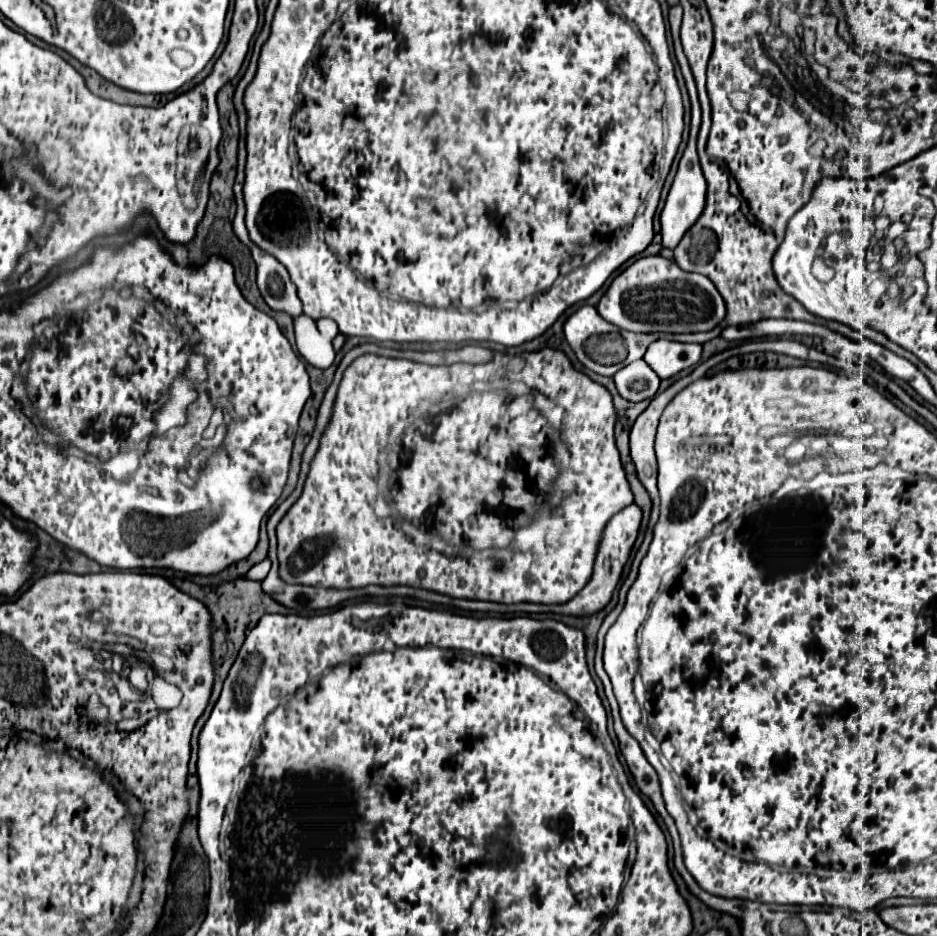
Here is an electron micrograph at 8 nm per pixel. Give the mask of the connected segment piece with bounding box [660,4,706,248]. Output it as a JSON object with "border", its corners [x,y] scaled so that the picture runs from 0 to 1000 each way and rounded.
{"border":[[[721,4],[715,9],[713,13],[713,24],[715,24],[715,34],[717,34],[717,41],[719,41],[719,58],[721,58],[721,64],[726,68],[726,75],[728,75],[728,81],[730,81],[732,94],[739,109],[739,132],[736,132],[736,147],[734,147],[734,154],[732,154],[732,160],[730,160],[730,167],[724,175],[724,184],[721,184],[721,190],[717,194],[717,201],[713,205],[713,212],[711,212],[711,218],[709,218],[709,224],[704,229],[704,239],[707,239],[707,261],[711,265],[721,265],[724,259],[728,256],[730,248],[745,235],[745,231],[749,229],[751,224],[751,212],[753,212],[753,190],[749,186],[749,179],[747,179],[747,173],[745,173],[745,165],[743,165],[743,147],[745,147],[745,139],[747,139],[747,109],[745,105],[745,98],[743,98],[743,88],[741,88],[741,81],[736,77],[736,71],[734,71],[734,64],[730,60],[730,53],[728,53],[728,47],[726,47],[726,24],[728,24],[728,6]]]}

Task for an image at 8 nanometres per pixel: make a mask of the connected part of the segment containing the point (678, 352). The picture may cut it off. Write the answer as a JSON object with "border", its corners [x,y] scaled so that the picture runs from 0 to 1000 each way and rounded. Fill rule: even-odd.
{"border":[[[700,363],[696,370],[692,370],[687,385],[704,404],[717,404],[726,395],[747,387],[747,368]]]}

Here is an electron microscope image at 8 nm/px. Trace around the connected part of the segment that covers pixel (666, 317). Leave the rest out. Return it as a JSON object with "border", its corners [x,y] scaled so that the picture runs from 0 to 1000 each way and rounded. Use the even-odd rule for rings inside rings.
{"border":[[[689,274],[670,284],[655,297],[636,329],[647,344],[679,357],[756,355],[775,338],[775,323],[753,295],[730,291],[719,278],[707,274]]]}

